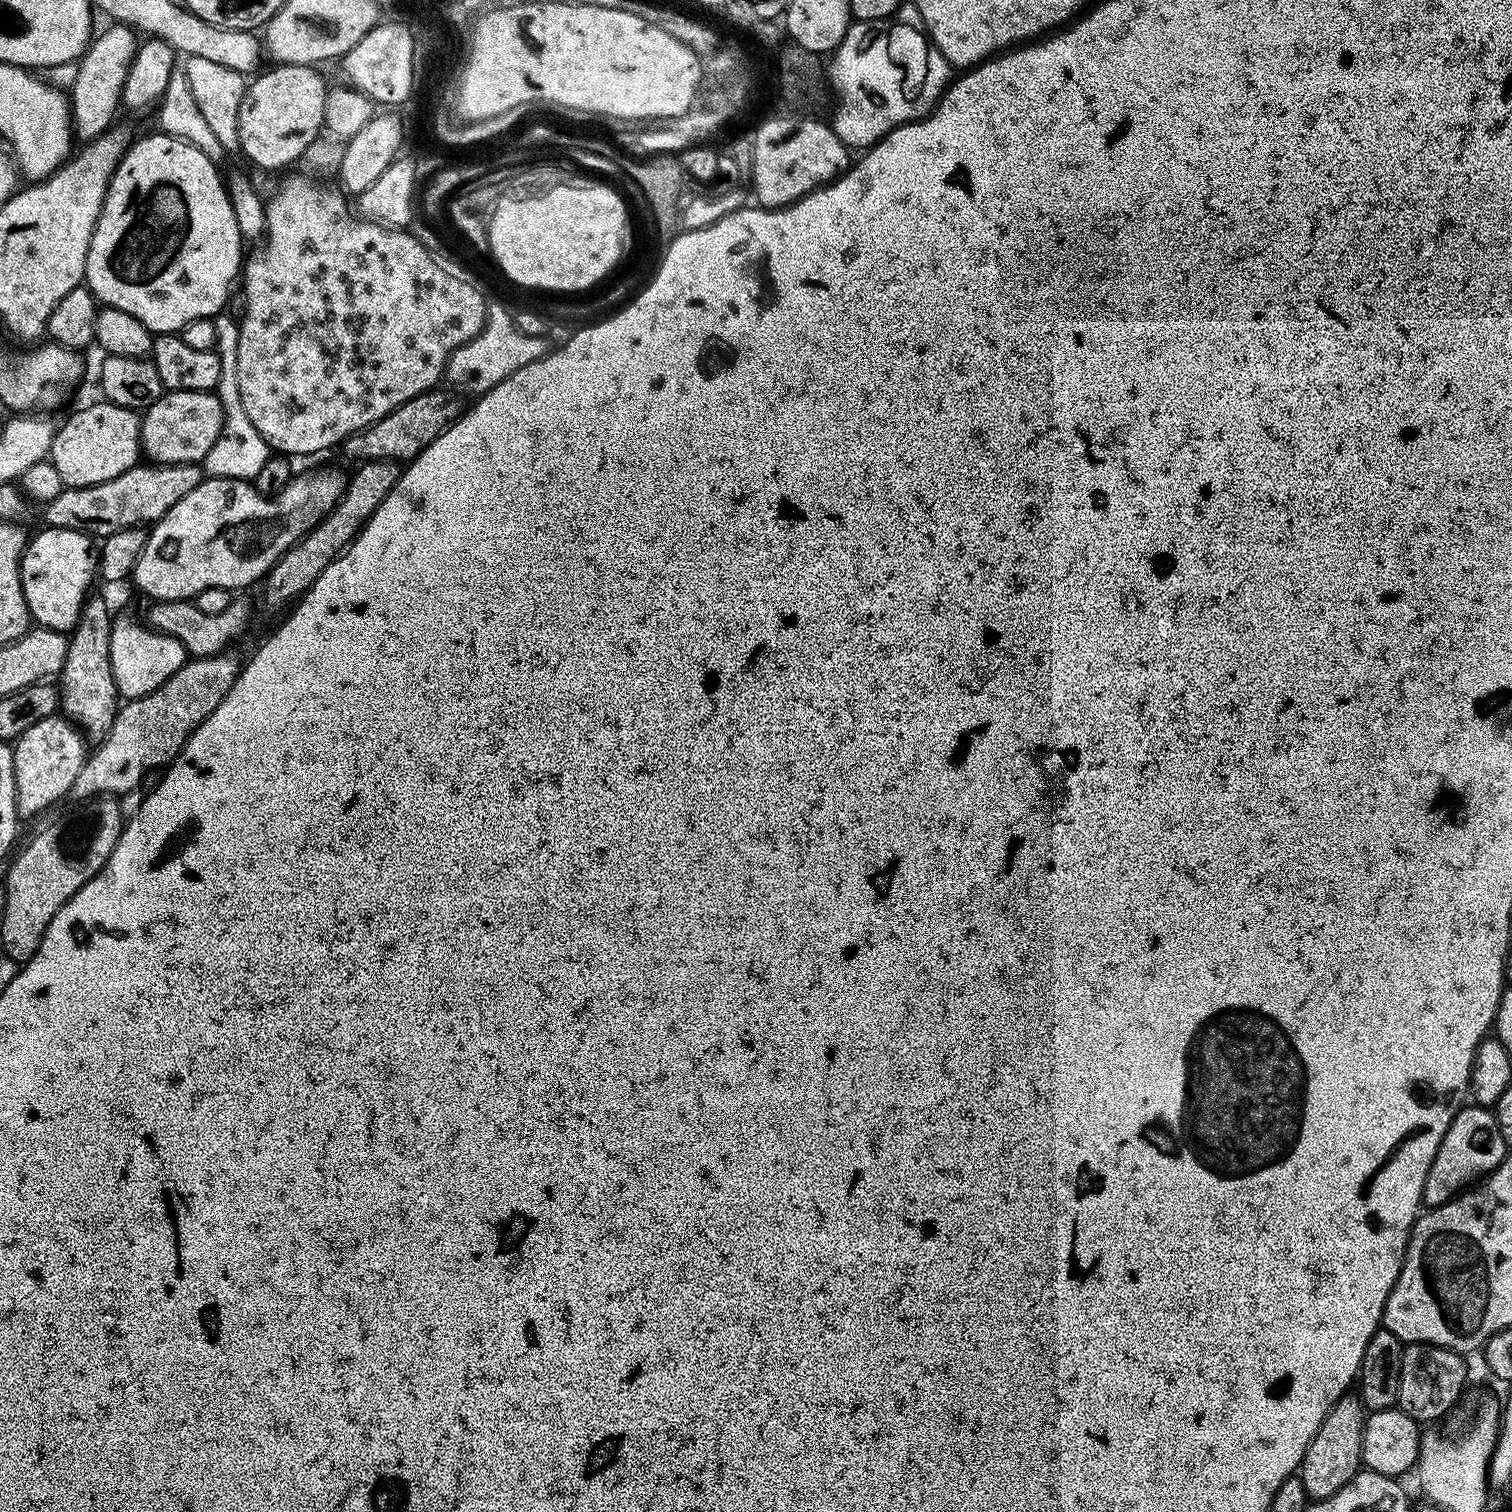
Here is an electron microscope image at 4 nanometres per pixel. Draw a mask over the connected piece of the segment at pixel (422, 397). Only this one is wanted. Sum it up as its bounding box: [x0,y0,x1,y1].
[342,390,462,462]

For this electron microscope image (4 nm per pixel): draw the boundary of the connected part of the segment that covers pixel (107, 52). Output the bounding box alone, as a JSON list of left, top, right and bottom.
[70,22,138,142]

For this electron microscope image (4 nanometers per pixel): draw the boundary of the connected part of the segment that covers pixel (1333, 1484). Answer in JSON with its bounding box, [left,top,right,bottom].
[1298,1394,1366,1501]

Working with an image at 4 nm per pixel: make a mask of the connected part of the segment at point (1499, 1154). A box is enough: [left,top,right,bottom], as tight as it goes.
[1423,1106,1506,1208]

